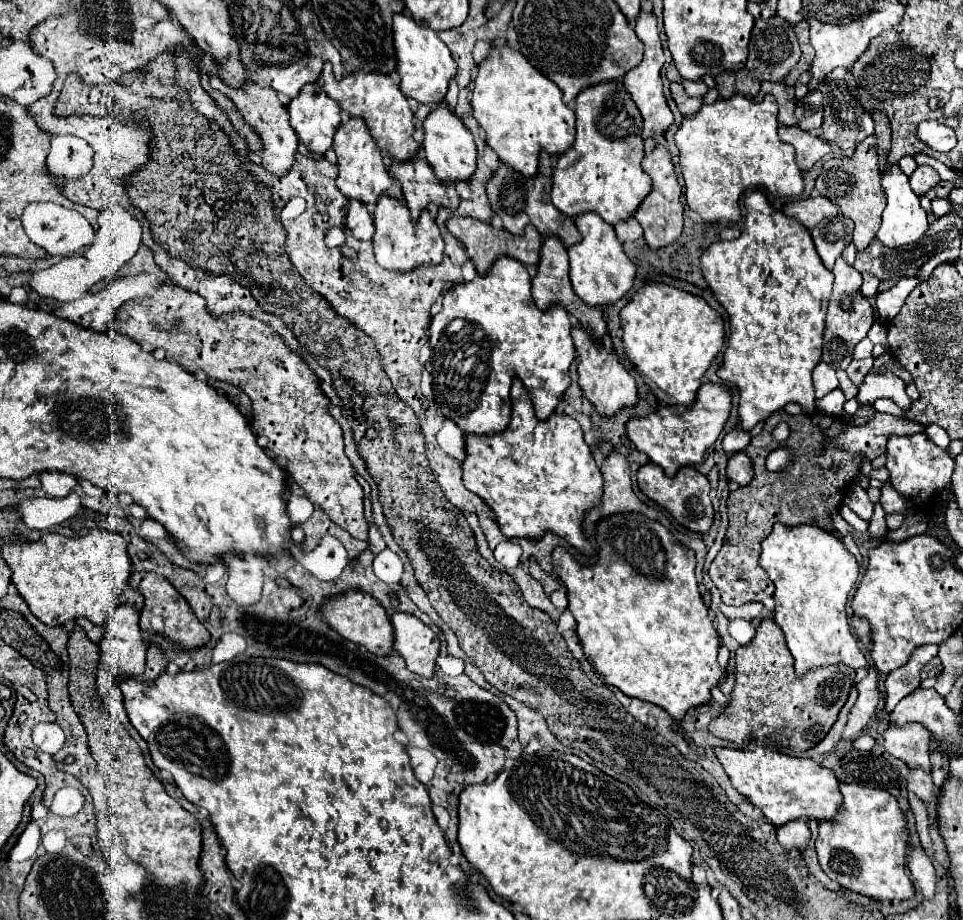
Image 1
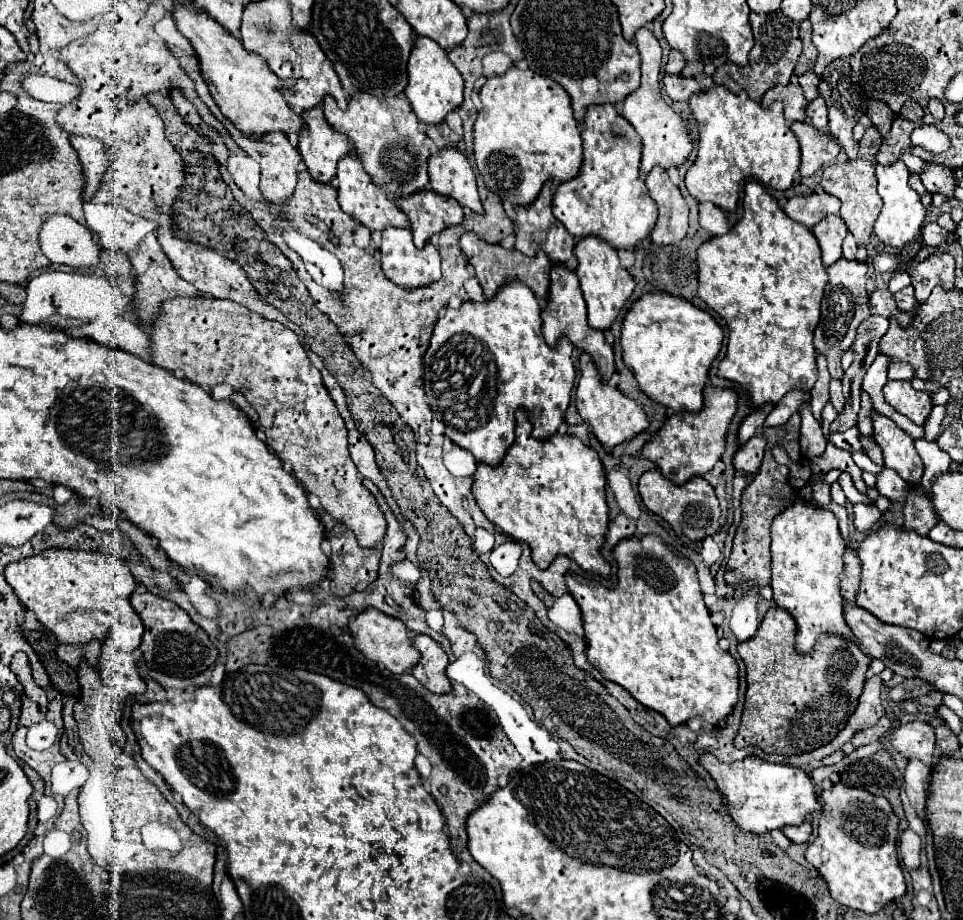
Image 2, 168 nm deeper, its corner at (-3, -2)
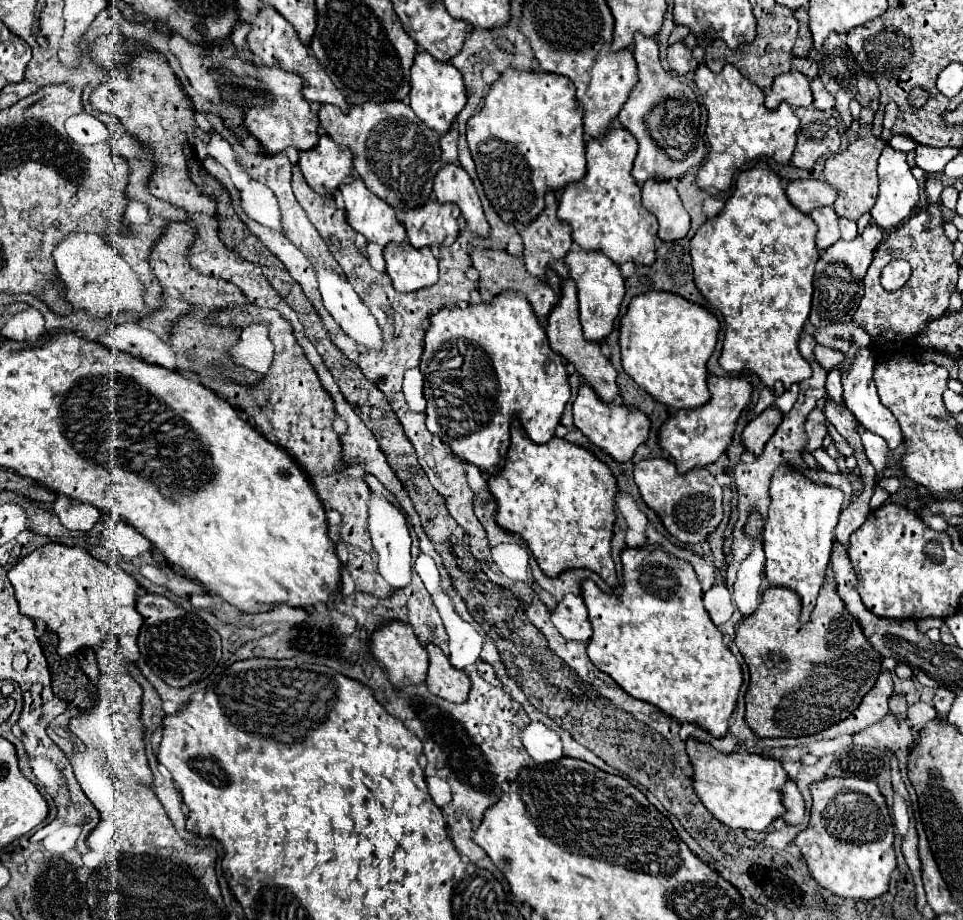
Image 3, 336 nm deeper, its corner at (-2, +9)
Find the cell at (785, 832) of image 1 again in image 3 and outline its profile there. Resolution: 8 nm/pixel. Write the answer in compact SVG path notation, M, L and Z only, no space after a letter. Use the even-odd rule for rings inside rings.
M788 779L786 787L784 787L784 803L788 809L788 813L784 815L784 821L788 825L800 825L806 815L806 805L804 805L804 799L802 799L794 779Z

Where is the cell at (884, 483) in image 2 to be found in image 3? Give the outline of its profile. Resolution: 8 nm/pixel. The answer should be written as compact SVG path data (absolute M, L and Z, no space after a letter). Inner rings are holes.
M858 425L858 433L862 437L862 443L864 443L864 449L866 449L866 455L870 459L870 463L874 465L876 473L878 475L884 475L884 471L888 469L890 465L890 449L886 445L886 441L870 431L866 431L862 425Z

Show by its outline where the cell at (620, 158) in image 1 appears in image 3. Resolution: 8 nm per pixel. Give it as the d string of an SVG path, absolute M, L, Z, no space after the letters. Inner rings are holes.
M612 123L602 137L590 139L586 143L586 161L588 161L586 175L576 183L568 183L558 203L558 219L566 221L572 227L572 239L586 251L606 253L618 265L626 261L640 261L644 265L650 265L654 263L654 253L656 253L654 239L656 239L658 223L654 215L650 215L650 211L642 205L640 185L632 177L636 151L638 151L638 143L634 135L630 135L630 131L624 129L622 125Z

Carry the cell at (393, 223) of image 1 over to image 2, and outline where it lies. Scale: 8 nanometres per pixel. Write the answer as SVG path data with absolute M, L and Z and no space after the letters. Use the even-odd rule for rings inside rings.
M385 228L383 230L383 244L381 244L381 268L385 272L385 276L405 288L405 290L415 290L415 288L423 288L423 286L429 286L433 282L437 282L441 278L441 258L439 258L439 252L431 246L431 242L427 242L427 246L423 250L415 248L413 244L413 238L411 238L411 230L405 228Z

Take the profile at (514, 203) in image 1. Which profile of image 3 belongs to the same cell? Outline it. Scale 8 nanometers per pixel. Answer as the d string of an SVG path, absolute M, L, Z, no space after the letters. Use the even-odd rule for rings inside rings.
M550 191L546 193L546 207L544 211L532 219L528 225L524 225L524 229L520 231L522 235L522 241L524 241L524 263L526 263L526 269L532 273L532 275L538 275L544 279L544 271L546 267L554 269L560 277L568 277L568 267L564 263L564 257L566 253L570 251L570 245L572 245L572 237L570 237L570 225L568 223L562 223L558 217L556 217L556 193Z

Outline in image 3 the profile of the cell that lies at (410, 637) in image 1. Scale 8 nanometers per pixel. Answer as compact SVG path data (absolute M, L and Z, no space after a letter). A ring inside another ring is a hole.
M434 643L426 645L428 651L428 673L426 673L426 685L428 689L452 703L460 703L468 697L470 681L468 675L456 667L450 665L448 657L442 653L442 649Z

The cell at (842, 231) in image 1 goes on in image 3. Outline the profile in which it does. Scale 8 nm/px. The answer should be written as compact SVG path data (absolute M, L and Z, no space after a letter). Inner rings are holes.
M818 207L810 213L810 217L814 219L814 223L818 225L818 235L816 235L816 247L820 251L828 249L830 245L834 245L840 239L840 231L838 231L838 215L832 207Z

